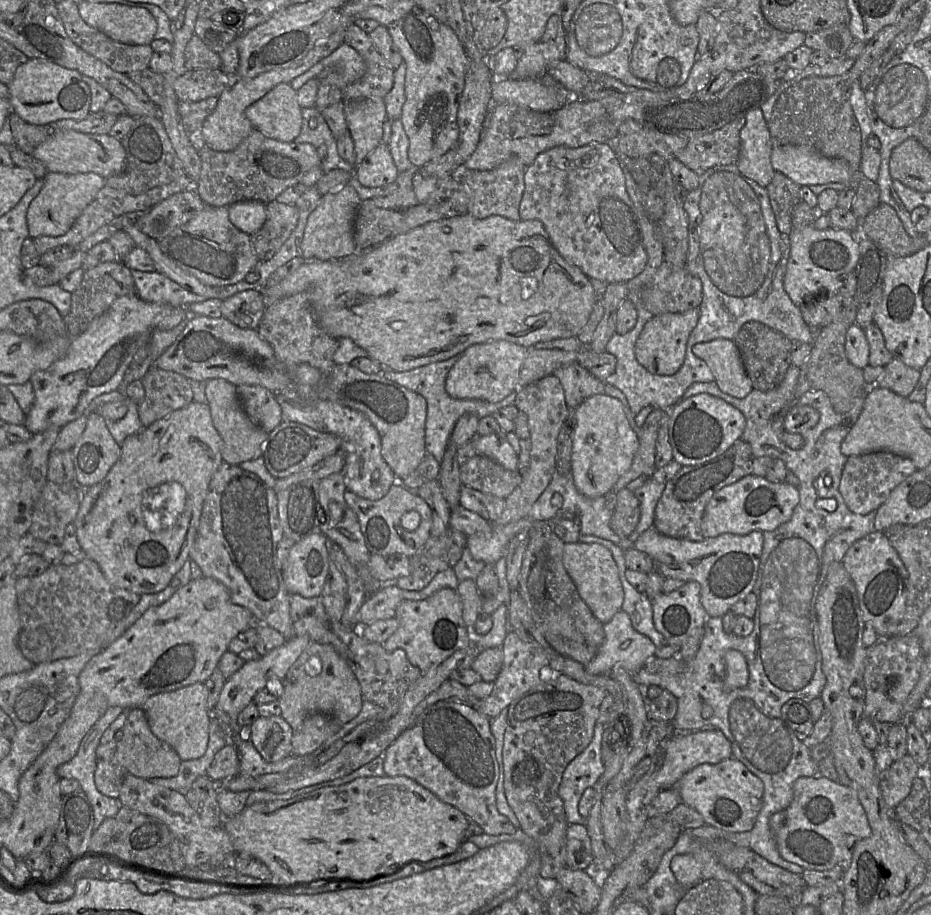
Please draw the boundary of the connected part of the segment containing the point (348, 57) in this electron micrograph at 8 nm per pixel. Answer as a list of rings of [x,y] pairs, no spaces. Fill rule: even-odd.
[[[342,43],[327,57],[294,78],[290,85],[298,91],[308,80],[325,78],[341,90],[360,79],[366,72],[362,56],[347,43]]]

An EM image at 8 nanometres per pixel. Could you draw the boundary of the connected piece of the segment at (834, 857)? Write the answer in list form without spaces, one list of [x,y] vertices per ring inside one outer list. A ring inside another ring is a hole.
[[[823,776],[799,777],[793,784],[790,805],[769,821],[780,855],[803,869],[824,871],[834,866],[846,869],[855,844],[871,835],[871,828],[857,792]]]

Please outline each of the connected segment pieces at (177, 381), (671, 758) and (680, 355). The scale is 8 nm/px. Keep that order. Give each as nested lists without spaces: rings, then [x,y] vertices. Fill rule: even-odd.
[[[151,366],[141,380],[145,396],[138,413],[143,427],[194,401],[190,379],[180,373]]]
[[[719,729],[674,732],[662,744],[656,782],[662,789],[672,788],[688,771],[703,763],[717,764],[732,757],[730,741]]]
[[[699,308],[682,313],[654,315],[644,325],[635,344],[635,357],[648,372],[655,375],[673,375],[684,360],[686,343],[699,318]]]

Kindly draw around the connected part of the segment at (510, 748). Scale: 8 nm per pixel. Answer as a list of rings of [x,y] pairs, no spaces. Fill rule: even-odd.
[[[560,673],[522,694],[508,706],[502,749],[505,795],[521,829],[537,845],[541,860],[540,877],[543,879],[556,878],[566,867],[569,823],[558,789],[567,765],[591,742],[600,705],[607,694],[601,687],[580,683]],[[527,756],[537,762],[539,777],[529,785],[519,787],[513,782],[513,770]]]

